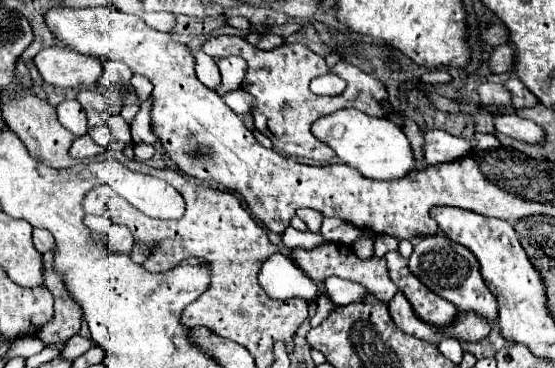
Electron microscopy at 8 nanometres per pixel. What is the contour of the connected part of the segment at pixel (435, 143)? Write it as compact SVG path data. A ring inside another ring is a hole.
M422 131L422 137L424 137L424 159L428 165L456 161L456 157L462 157L472 149L470 141L454 137L446 131Z

